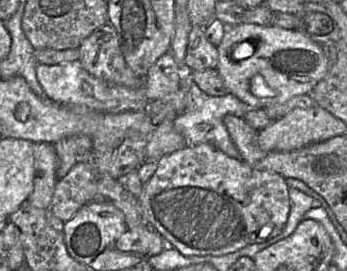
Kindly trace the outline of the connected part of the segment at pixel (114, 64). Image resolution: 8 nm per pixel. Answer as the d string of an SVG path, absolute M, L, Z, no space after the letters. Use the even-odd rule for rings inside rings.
M109 23L97 28L86 39L84 39L78 48L81 62L84 69L92 76L101 80L123 85L130 88L139 88L144 86L144 79L138 77L127 65L120 47L120 41L115 28Z

